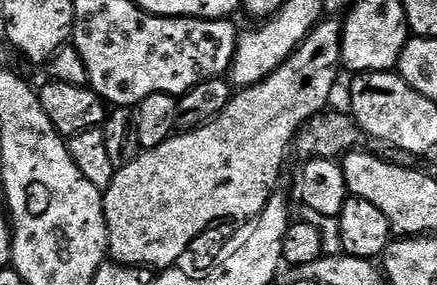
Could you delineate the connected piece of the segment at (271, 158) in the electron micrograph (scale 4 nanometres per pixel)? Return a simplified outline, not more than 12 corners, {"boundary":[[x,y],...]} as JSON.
{"boundary":[[338,18],[102,197],[113,263],[161,269],[262,212],[327,111]]}

